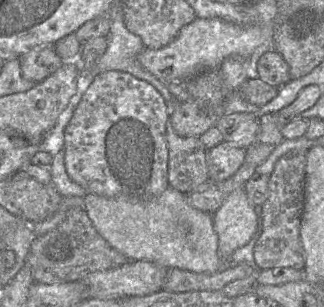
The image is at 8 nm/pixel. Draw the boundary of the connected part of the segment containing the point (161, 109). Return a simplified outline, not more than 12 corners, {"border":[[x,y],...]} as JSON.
{"border":[[98,74],[64,131],[68,176],[132,199],[169,187],[169,106]]}

